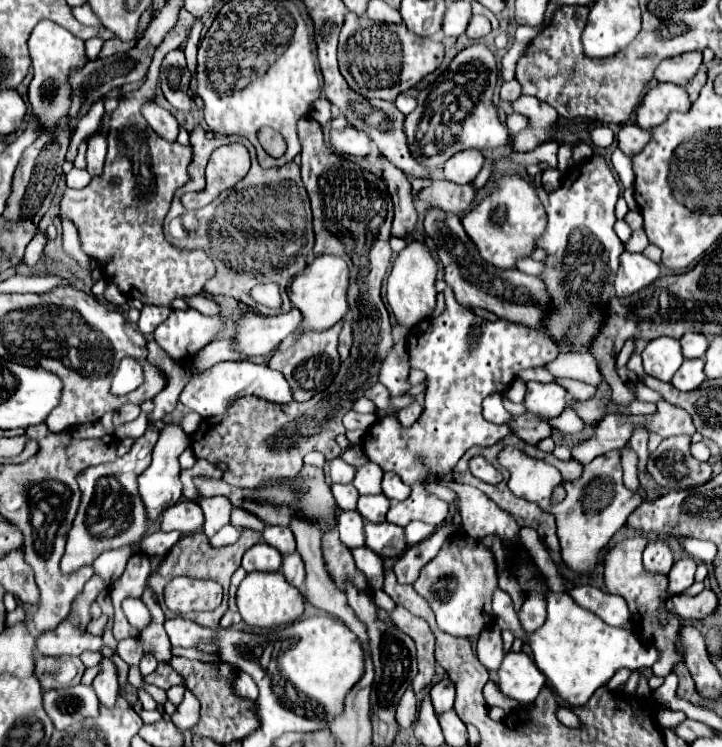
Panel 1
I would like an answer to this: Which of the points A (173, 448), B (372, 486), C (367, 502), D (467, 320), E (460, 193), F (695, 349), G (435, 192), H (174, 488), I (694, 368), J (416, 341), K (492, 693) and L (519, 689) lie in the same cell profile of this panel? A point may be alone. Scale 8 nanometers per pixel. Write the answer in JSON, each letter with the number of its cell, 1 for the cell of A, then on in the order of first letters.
{"A":1,"B":2,"C":3,"D":4,"E":5,"F":6,"G":5,"H":1,"I":7,"J":4,"K":8,"L":9}

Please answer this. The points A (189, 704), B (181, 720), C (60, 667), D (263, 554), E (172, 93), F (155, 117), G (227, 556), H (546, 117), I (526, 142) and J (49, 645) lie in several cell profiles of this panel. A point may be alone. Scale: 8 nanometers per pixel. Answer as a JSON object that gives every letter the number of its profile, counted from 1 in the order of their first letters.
{"A":1,"B":1,"C":2,"D":3,"E":4,"F":5,"G":6,"H":7,"I":7,"J":8}

